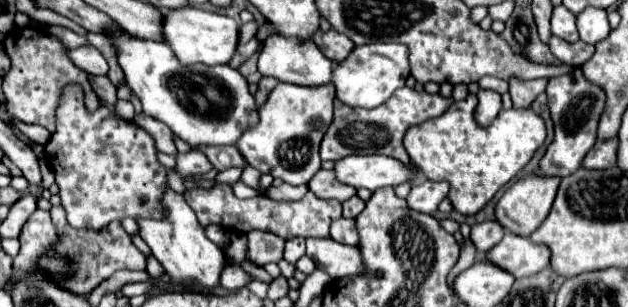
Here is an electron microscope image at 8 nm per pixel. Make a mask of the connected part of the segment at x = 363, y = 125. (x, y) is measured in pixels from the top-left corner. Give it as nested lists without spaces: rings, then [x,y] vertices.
[[[403,87],[397,89],[385,105],[379,105],[375,109],[359,109],[359,107],[345,107],[339,99],[335,99],[333,107],[333,123],[329,125],[323,143],[321,143],[321,159],[323,161],[337,161],[349,155],[389,155],[405,165],[409,165],[409,155],[403,149],[403,135],[409,127],[419,125],[427,119],[433,119],[441,115],[453,99],[443,99],[441,95],[429,95],[429,93],[417,93],[415,89]]]

